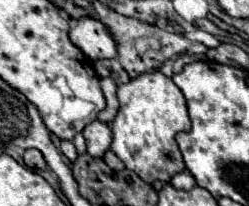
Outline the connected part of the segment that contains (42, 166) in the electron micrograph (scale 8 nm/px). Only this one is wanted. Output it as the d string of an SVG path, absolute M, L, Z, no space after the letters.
M27 149L23 153L23 161L25 161L25 165L29 169L35 169L35 171L45 171L47 169L47 163L45 163L45 159L43 159L39 149Z

